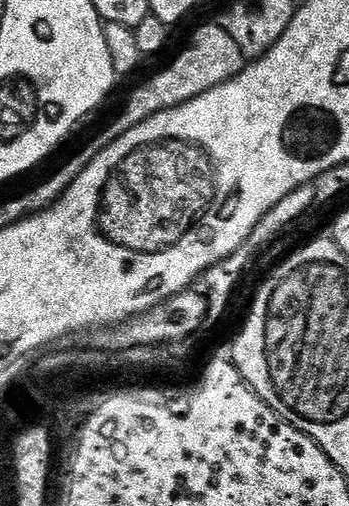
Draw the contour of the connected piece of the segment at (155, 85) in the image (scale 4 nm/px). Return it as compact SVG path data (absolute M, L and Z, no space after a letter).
M220 23L213 25L201 25L193 33L189 46L170 63L166 69L158 71L154 77L149 77L129 97L125 110L110 123L110 134L119 137L131 131L131 127L139 127L143 119L155 115L164 109L174 109L207 91L211 87L219 87L227 83L233 77L238 77L241 70L245 68L247 58L243 51L235 44L235 39L227 35L227 31Z

